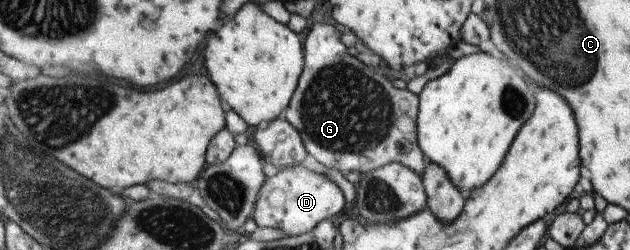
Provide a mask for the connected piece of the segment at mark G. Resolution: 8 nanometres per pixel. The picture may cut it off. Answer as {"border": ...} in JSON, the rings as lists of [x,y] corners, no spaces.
{"border":[[[312,23],[308,33],[305,35],[304,54],[304,72],[300,77],[299,87],[296,89],[292,102],[284,112],[284,116],[300,131],[302,140],[304,141],[309,154],[312,155],[316,161],[323,164],[323,166],[327,168],[334,167],[343,174],[355,172],[363,175],[365,173],[374,172],[376,169],[384,168],[384,165],[390,163],[402,163],[413,168],[423,178],[423,172],[427,167],[428,162],[423,148],[419,145],[418,118],[419,104],[421,103],[419,95],[415,95],[407,89],[396,88],[393,84],[393,78],[385,70],[369,67],[358,57],[352,56],[352,54],[348,52],[348,46],[342,42],[342,32],[340,32],[334,24]]]}

